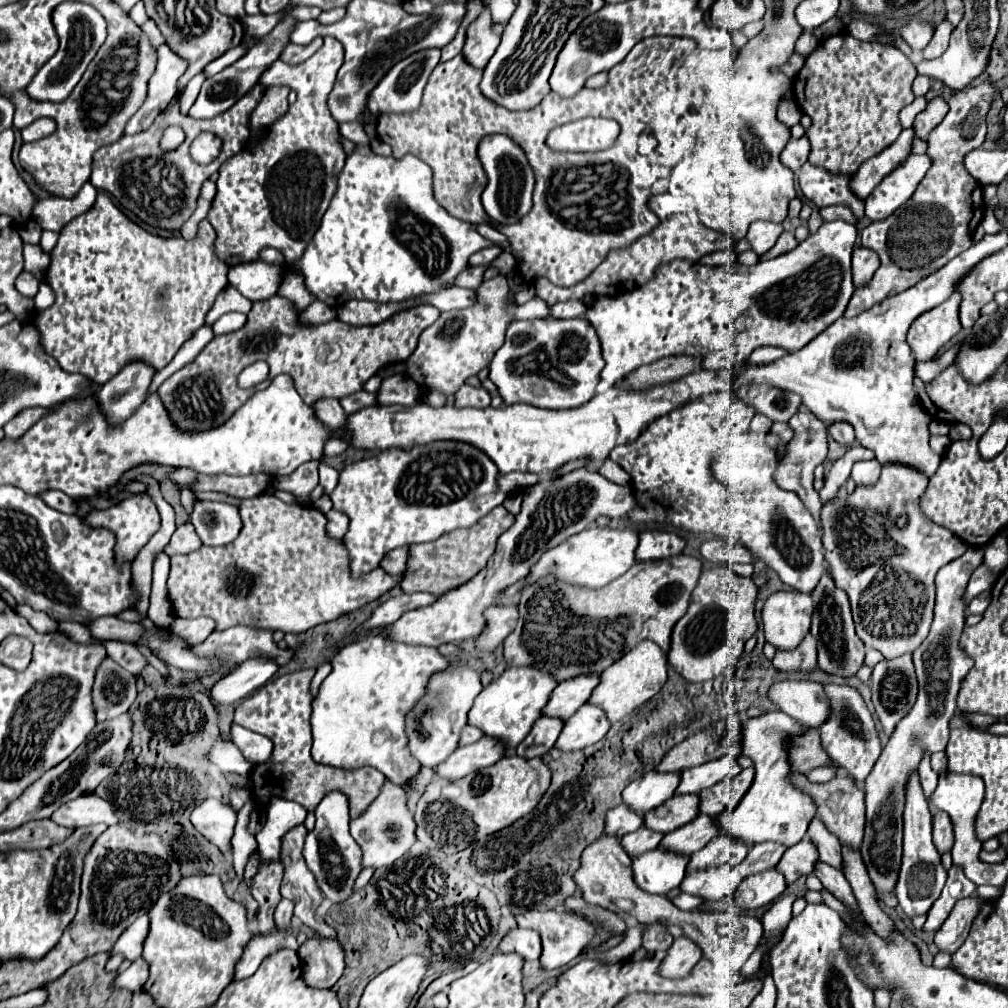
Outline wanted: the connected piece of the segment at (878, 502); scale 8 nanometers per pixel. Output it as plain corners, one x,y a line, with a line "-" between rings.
883,466
881,476
879,476
879,480
875,484
871,484
871,486
857,486
847,498
843,498
843,500
841,498
833,498
831,502
823,502
823,508
821,508
821,532
823,532
823,548
825,548
825,562
827,562
829,574
831,574
833,582
835,582
835,586
841,588
843,592
847,592
857,636
863,640
863,644
867,648
879,650
887,660
897,658
897,656
901,656
905,652
913,652
927,638
929,626
931,626
931,620
933,620
933,606
935,606
935,574
945,564
949,564
951,560
955,560
955,558
965,554
965,542
959,540
959,536
955,536
947,528
931,522
923,514
923,510
919,506
919,500
925,494
927,482
929,480
923,478
923,474
919,474
915,470
907,470
907,466

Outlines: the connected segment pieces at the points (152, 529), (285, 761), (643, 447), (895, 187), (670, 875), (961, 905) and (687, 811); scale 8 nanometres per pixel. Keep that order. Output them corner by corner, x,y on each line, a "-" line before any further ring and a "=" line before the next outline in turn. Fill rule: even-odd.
135,494
127,500
123,500
121,504
109,508
109,510
95,510
91,512
85,522
89,526
103,526
103,528
109,528
115,532
117,536
117,546
115,546
115,552
117,552
117,562
127,562
127,560
133,560
137,556
137,552
151,540
151,536
159,530
159,512
157,512
157,506
155,502
145,496
145,494
=
315,668
299,670
293,674
279,676
275,680
269,680
263,688
249,694
243,702
235,708
235,724
263,734
273,742
273,752
269,762
265,764
269,768
269,776
275,780
273,784
279,786
279,794
273,794
277,798
293,800
301,804
307,812
315,812
317,804
323,800
327,792
339,790
345,796
349,796
349,818
359,818
369,804
379,796
379,790
385,782
383,774
379,770
371,768
359,768
359,770
335,770
331,766
321,766
313,762
309,750
311,750
311,732
309,732
309,714
311,714
311,678
315,676
=
713,392
701,398
689,400
687,404
671,410
665,416
655,418
645,430
639,434
637,440
629,444
615,446
609,454
613,462
617,462
625,472
631,474
631,486
635,492
637,506
629,514
633,522
665,522
675,528
691,530
691,532
711,532
719,538
735,538
741,540
759,560
763,560
769,568
773,568
779,578
797,592
811,594
819,584
825,562
823,562
823,548
821,548
821,532
809,510
803,506
797,494
787,490
779,490
775,482
771,482
771,474
775,472
777,458
775,450
771,450
763,438
765,434
753,434
749,430
749,422
755,416
755,408
745,404
737,398
735,392
-
725,440
741,440
741,442
757,442
757,484
749,488
745,494
737,498
729,498
727,488
711,478
709,466
711,458
717,450
725,446
=
909,154
893,172
889,172
881,184
865,198
865,216
871,220
883,220
901,204
905,204
915,192
917,184
929,170
931,160
923,154
=
653,848
639,856
631,856
631,870
635,884
649,894
667,894
685,878
689,856
=
969,896
959,900
953,906
949,918
943,922
943,926
935,934
935,944
939,946
941,952
953,954
965,942
971,930
971,924
981,910
981,904
983,904
981,896
=
683,794
683,796
671,796
661,806
649,810
645,814
645,826
655,832
673,832
675,828
681,828
689,824
699,814
699,796
695,794

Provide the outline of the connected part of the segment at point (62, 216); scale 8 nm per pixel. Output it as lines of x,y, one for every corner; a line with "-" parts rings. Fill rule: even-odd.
83,184
81,190
71,200
63,198
41,198
37,202
37,210
33,210
33,220
43,228
51,232
61,232
65,224
69,224
73,218
85,214
97,200
97,190
93,184

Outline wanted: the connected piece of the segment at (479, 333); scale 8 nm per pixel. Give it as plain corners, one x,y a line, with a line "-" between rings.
503,276
483,280
479,288
475,288
475,304
465,310
443,312
437,322
427,328
421,338
417,350
411,354
407,364
407,374
425,390
437,388
445,396
459,390
465,384
465,378
475,376
481,368
487,368
495,350
503,346
507,326
515,320
523,318
545,318
547,304
541,298
533,298
525,304
517,304
509,300
509,286

